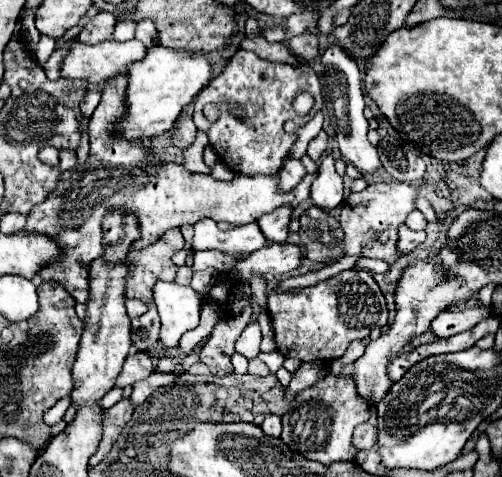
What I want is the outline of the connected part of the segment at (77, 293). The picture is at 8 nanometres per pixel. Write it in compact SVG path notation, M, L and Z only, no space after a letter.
M116 76L116 80L108 80L108 84L104 84L100 104L94 110L92 120L90 120L90 130L88 130L90 132L90 156L88 156L88 160L82 164L82 168L74 168L74 170L62 174L60 184L66 184L66 198L64 198L64 194L54 190L46 202L36 204L32 208L32 212L28 214L26 228L24 228L24 232L46 234L46 236L54 238L64 248L62 258L50 266L46 266L40 272L40 276L44 282L52 282L54 286L66 288L70 292L70 296L80 304L84 304L88 300L88 268L96 258L100 258L104 254L104 244L102 244L104 232L102 232L100 222L108 210L128 210L128 212L134 212L138 216L142 240L138 240L134 244L134 248L144 248L148 244L154 244L166 230L180 228L184 224L196 224L200 218L212 218L216 222L230 222L234 226L240 226L240 224L256 222L262 214L272 212L274 208L278 208L282 204L298 206L302 200L306 200L310 196L310 186L312 186L312 180L316 176L316 174L306 174L302 178L302 182L292 192L282 194L278 190L278 174L274 174L274 176L236 174L236 178L232 182L220 182L220 180L214 180L212 176L206 176L206 174L192 174L184 166L162 162L154 154L154 150L146 148L140 140L126 142L110 130L110 126L124 116L126 84L128 84L128 80L124 76Z

